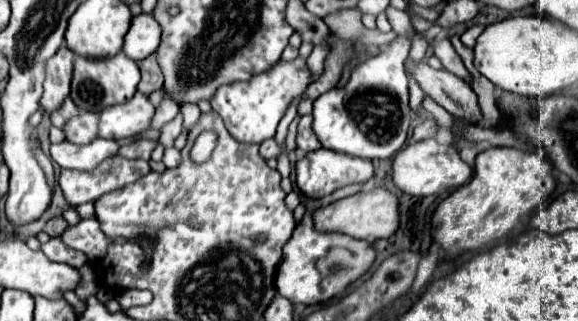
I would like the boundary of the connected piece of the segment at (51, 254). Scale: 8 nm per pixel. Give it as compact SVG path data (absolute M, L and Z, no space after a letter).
M56 237L56 239L50 239L48 243L44 243L44 245L42 245L42 251L44 251L44 255L46 255L50 261L66 263L66 265L76 267L76 269L80 269L82 265L88 263L88 257L86 257L84 253L66 247L58 237Z

